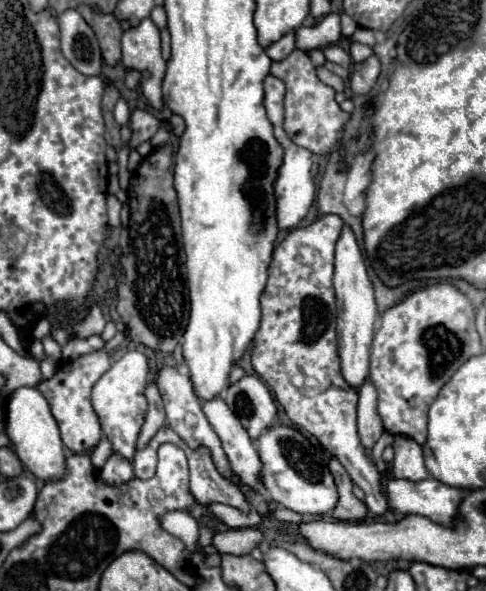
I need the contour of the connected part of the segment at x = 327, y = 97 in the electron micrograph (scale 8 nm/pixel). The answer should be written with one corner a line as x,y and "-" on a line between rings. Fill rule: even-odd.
294,49
286,59
274,61
270,73
280,77
286,85
284,129
286,129
286,135
292,139
292,143
316,155
328,155
330,151
340,149
340,135
344,131
344,125
350,119
350,113
340,109
340,105
334,99
334,89
324,85
318,79
316,67
312,65
308,53

